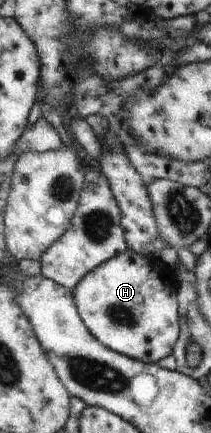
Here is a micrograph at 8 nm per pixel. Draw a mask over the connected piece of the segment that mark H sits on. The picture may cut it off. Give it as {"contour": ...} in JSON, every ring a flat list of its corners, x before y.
{"contour":[[128,249,89,272,72,294,81,321,100,344,149,365,170,356,178,340,180,327,176,288,172,268,157,258]]}

